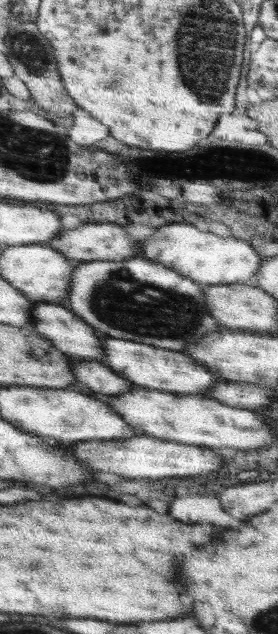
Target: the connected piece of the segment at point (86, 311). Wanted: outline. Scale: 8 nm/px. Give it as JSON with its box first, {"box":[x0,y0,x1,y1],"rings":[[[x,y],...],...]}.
{"box":[61,256,225,351],"rings":[[[138,256],[120,262],[112,260],[82,262],[84,264],[76,266],[76,271],[72,274],[69,296],[61,304],[92,325],[100,335],[180,351],[196,344],[202,336],[225,330],[223,324],[213,318],[202,286],[196,284],[192,277],[182,275],[168,265],[162,265],[160,261],[151,261]]]}

